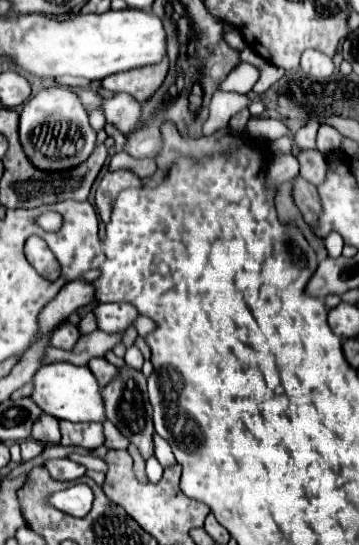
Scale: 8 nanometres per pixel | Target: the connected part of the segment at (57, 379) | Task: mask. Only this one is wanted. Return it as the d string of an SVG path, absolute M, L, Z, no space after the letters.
M51 363L41 367L41 371L35 373L35 391L33 401L49 415L73 423L85 423L85 421L97 421L103 423L107 419L105 415L105 401L101 395L101 385L97 383L95 375L89 371L89 367L77 367L71 363Z

